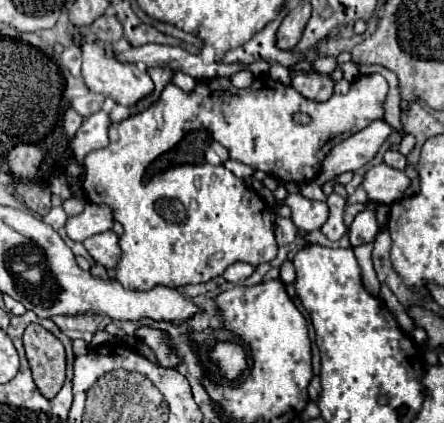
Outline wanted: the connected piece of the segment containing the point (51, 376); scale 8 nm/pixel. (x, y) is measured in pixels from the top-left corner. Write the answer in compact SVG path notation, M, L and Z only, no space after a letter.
M32 323L24 331L24 349L40 395L48 401L54 399L64 383L66 355L62 343L46 329Z

